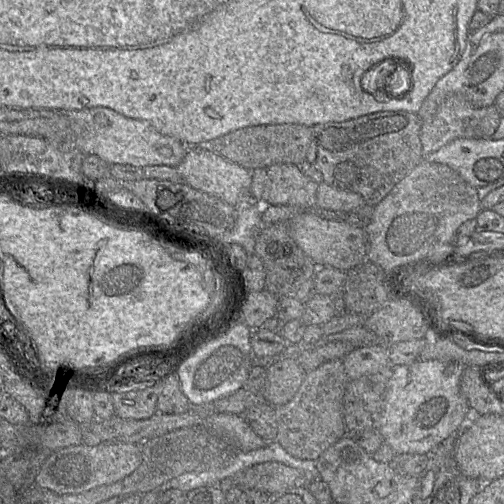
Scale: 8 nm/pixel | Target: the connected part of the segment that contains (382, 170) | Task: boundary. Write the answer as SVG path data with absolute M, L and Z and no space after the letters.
M379 111L343 122L316 124L306 161L316 167L325 183L358 193L374 207L423 160L421 127L419 115L408 111Z

